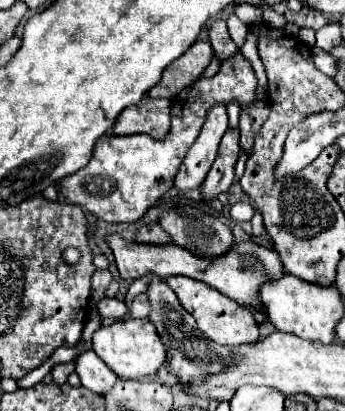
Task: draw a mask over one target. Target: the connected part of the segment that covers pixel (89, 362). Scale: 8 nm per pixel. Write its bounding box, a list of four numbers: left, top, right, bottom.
[75,351,117,395]

